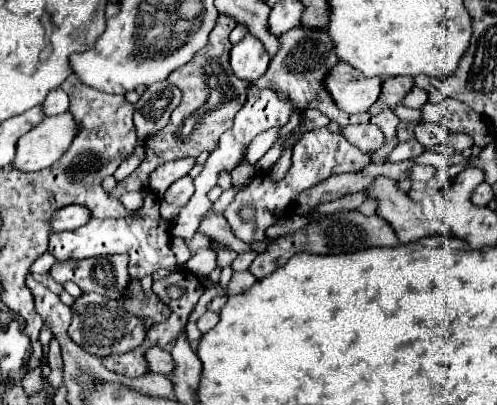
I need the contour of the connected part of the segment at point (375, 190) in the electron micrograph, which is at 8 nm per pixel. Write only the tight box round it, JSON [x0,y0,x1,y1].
[367,176,451,244]

